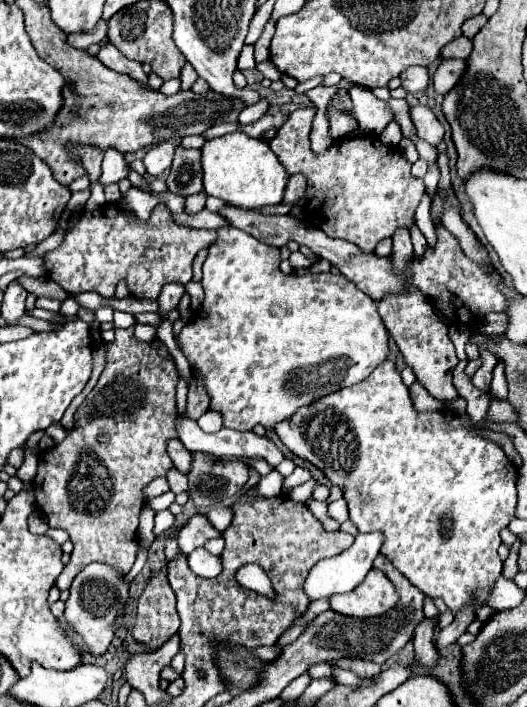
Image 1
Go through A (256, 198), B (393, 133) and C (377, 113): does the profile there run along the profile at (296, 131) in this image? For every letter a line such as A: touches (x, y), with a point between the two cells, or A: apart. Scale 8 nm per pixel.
A: touches (278, 159)
B: touches (385, 143)
C: touches (366, 133)

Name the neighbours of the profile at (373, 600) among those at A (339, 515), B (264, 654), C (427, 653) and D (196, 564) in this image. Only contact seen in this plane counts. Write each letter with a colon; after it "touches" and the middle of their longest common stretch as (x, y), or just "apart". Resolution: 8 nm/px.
A: apart
B: apart
C: apart
D: apart

